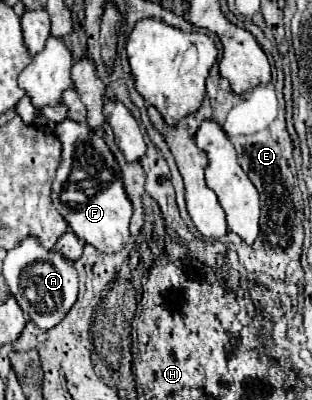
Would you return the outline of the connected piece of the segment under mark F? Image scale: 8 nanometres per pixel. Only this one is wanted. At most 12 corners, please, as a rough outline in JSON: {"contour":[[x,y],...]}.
{"contour":[[63,120],[53,204],[99,252],[127,244],[133,206],[115,156]]}

